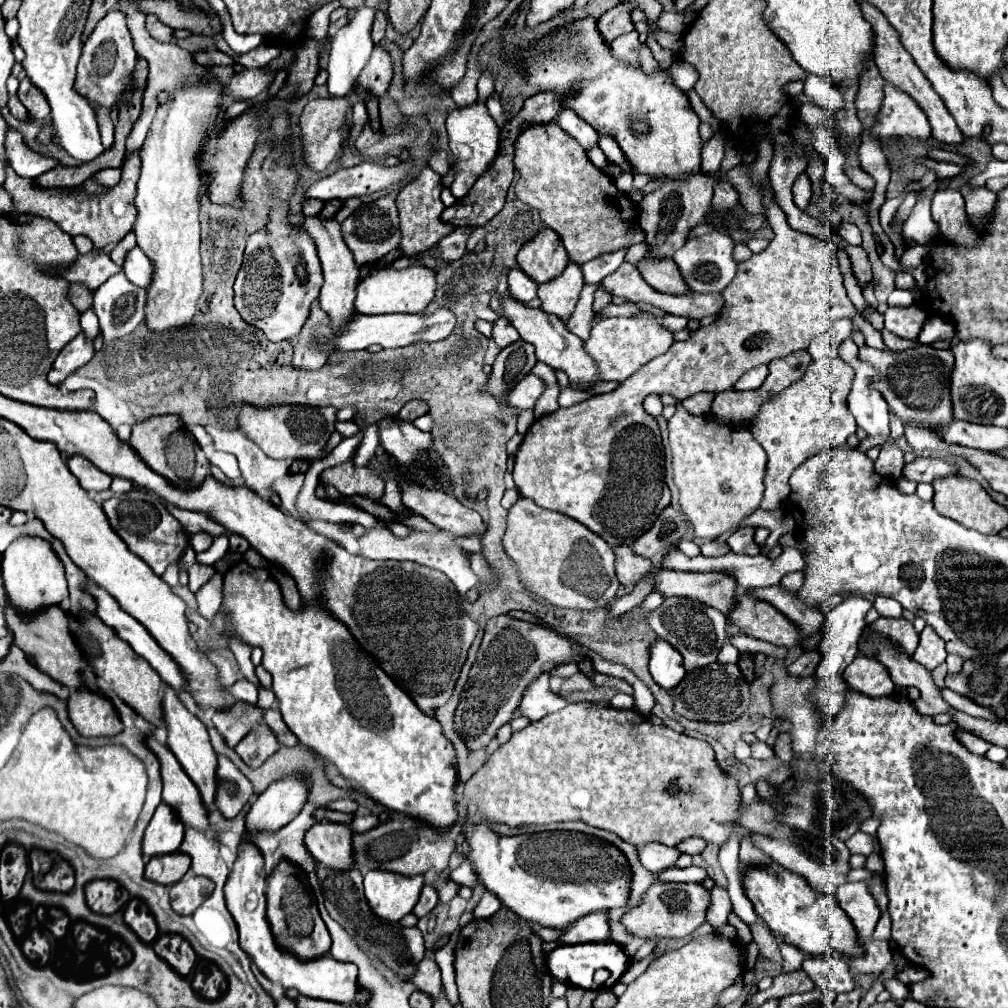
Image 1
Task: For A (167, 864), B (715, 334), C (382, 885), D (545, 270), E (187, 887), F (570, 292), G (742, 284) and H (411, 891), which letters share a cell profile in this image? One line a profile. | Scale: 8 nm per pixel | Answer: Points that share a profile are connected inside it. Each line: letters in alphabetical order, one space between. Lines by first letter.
A
B G
C H
D
E
F

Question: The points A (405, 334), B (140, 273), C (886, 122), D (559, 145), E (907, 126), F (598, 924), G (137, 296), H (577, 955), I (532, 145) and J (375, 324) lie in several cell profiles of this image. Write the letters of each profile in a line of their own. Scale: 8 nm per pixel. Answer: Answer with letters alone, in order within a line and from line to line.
A J
B
C E
D I
F
G
H

